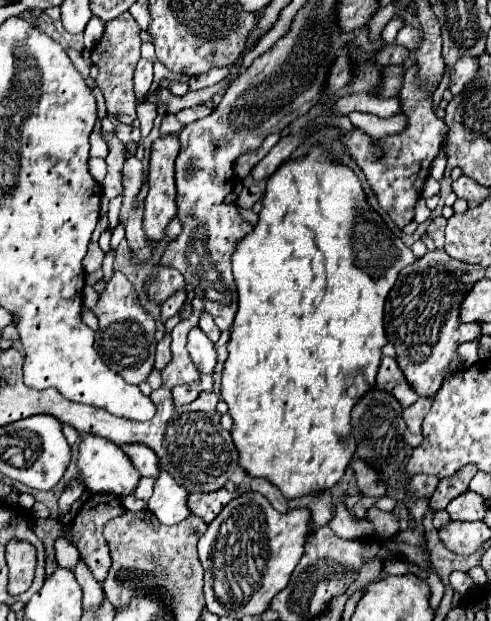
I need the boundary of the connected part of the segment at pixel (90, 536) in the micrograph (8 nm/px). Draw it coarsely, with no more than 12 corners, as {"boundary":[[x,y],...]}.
{"boundary":[[91,494],[71,538],[81,560],[103,582],[109,548],[103,526],[125,512],[123,500]]}

